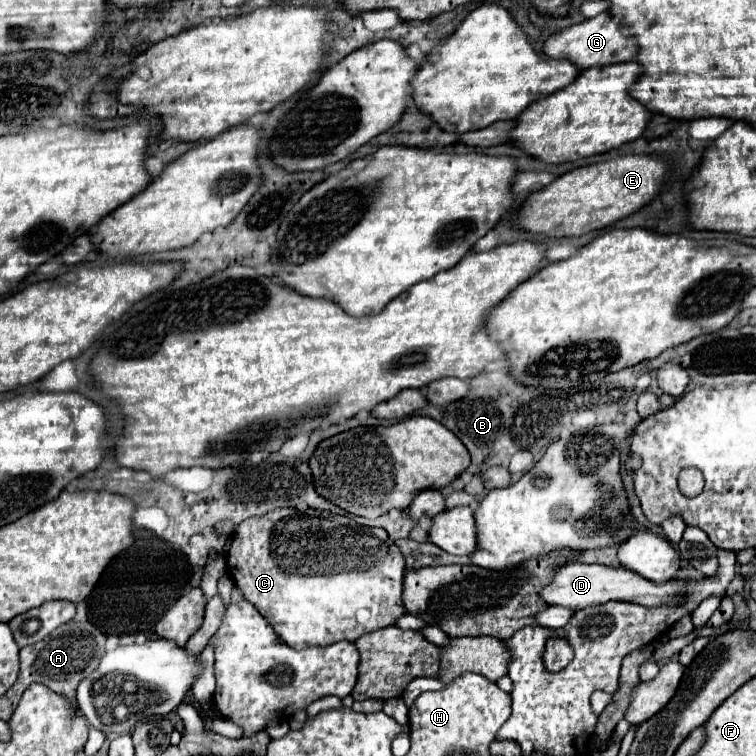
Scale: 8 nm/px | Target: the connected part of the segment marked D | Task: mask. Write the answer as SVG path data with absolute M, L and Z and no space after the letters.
M569 563L555 571L551 583L539 591L539 597L551 607L565 607L571 611L579 611L583 607L595 607L607 601L631 601L631 603L639 603L645 607L655 607L655 605L675 603L679 595L683 593L683 583L685 581L675 579L665 585L655 585L623 567L615 569L615 567L605 567L605 565Z

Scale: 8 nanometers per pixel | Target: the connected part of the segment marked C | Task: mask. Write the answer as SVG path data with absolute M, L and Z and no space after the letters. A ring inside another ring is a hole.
M273 509L263 517L249 517L243 523L239 523L231 539L233 539L231 549L227 551L227 571L229 571L229 575L233 577L235 585L241 589L243 597L267 619L267 623L273 625L279 639L293 649L307 649L311 645L331 645L331 643L337 643L337 641L355 641L365 633L371 633L371 631L377 631L381 627L393 625L397 617L405 615L405 609L403 609L403 603L401 603L401 585L403 585L403 575L405 575L403 555L401 555L399 547L389 539L389 535L383 529L363 527L363 525L357 525L355 521L351 521L349 517L333 515L329 511L309 509L307 513L301 513L297 509ZM363 555L373 555L373 557L369 561L363 561Z

